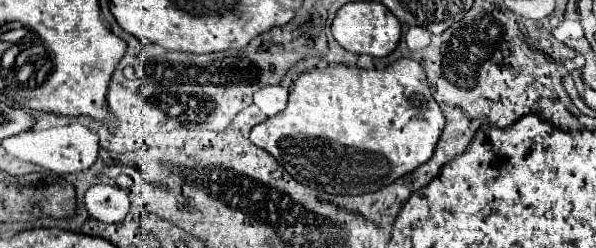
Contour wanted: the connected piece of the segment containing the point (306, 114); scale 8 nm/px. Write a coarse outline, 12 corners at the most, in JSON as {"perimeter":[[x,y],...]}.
{"perimeter":[[425,69],[295,75],[251,129],[289,175],[363,195],[429,161]]}

